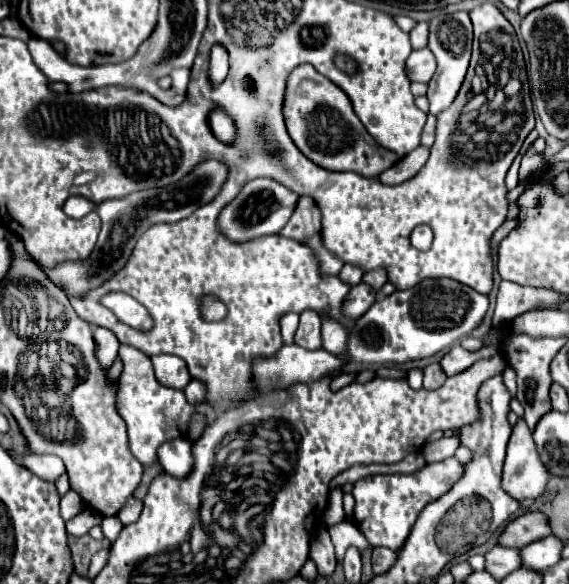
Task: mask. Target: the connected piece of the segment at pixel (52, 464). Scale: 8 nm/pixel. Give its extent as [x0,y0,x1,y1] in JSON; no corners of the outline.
[16,455,66,481]

